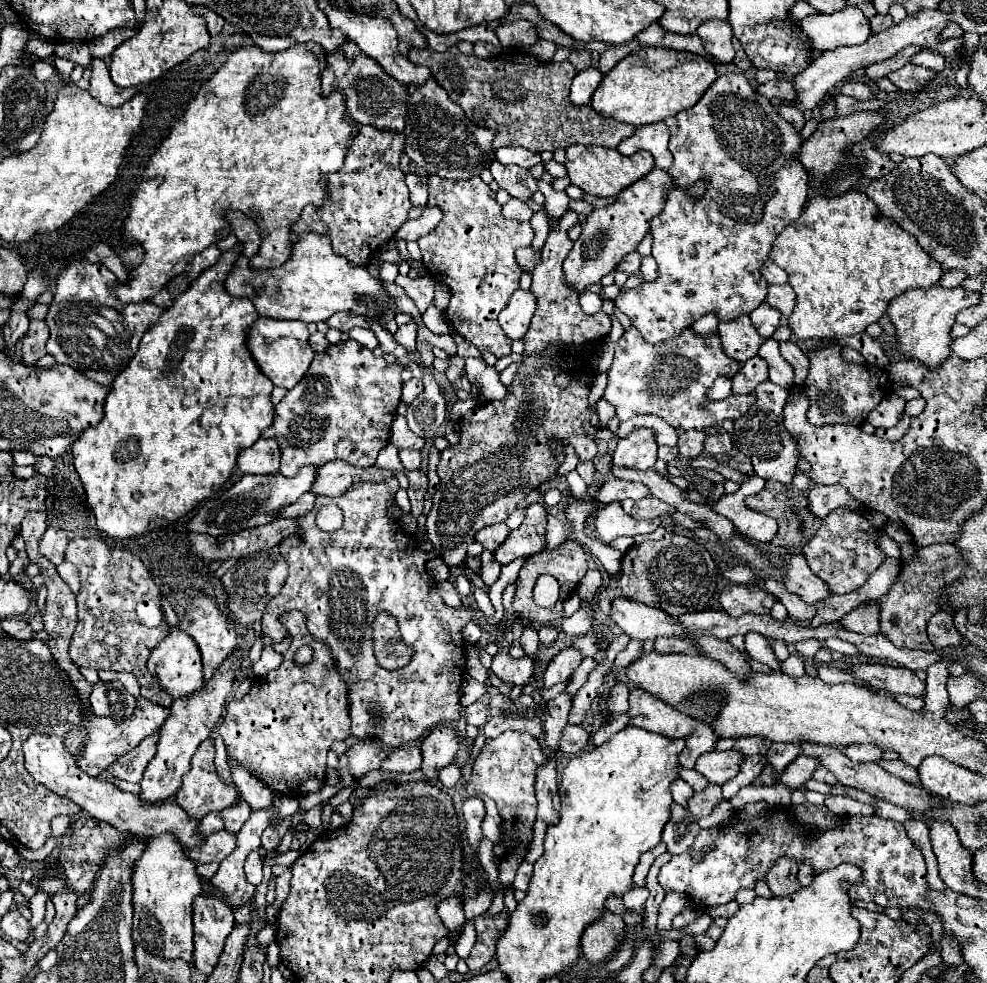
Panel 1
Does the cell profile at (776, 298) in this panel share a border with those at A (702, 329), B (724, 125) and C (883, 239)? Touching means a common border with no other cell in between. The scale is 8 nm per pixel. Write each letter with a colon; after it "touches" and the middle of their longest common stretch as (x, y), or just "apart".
A: apart
B: touches (767, 292)
C: touches (795, 301)

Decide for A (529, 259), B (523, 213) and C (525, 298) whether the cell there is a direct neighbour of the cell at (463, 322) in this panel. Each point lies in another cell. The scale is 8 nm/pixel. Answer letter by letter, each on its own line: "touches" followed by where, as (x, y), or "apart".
A: touches (515, 256)
B: touches (511, 219)
C: touches (500, 313)

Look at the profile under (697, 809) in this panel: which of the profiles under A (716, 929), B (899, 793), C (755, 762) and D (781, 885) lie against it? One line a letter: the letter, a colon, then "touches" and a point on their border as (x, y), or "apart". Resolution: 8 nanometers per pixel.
A: apart
B: apart
C: touches (721, 793)
D: apart

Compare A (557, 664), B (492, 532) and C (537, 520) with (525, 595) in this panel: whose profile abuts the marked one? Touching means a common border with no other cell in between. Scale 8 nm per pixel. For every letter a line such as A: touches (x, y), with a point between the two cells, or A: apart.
A: apart
B: apart
C: touches (535, 553)

